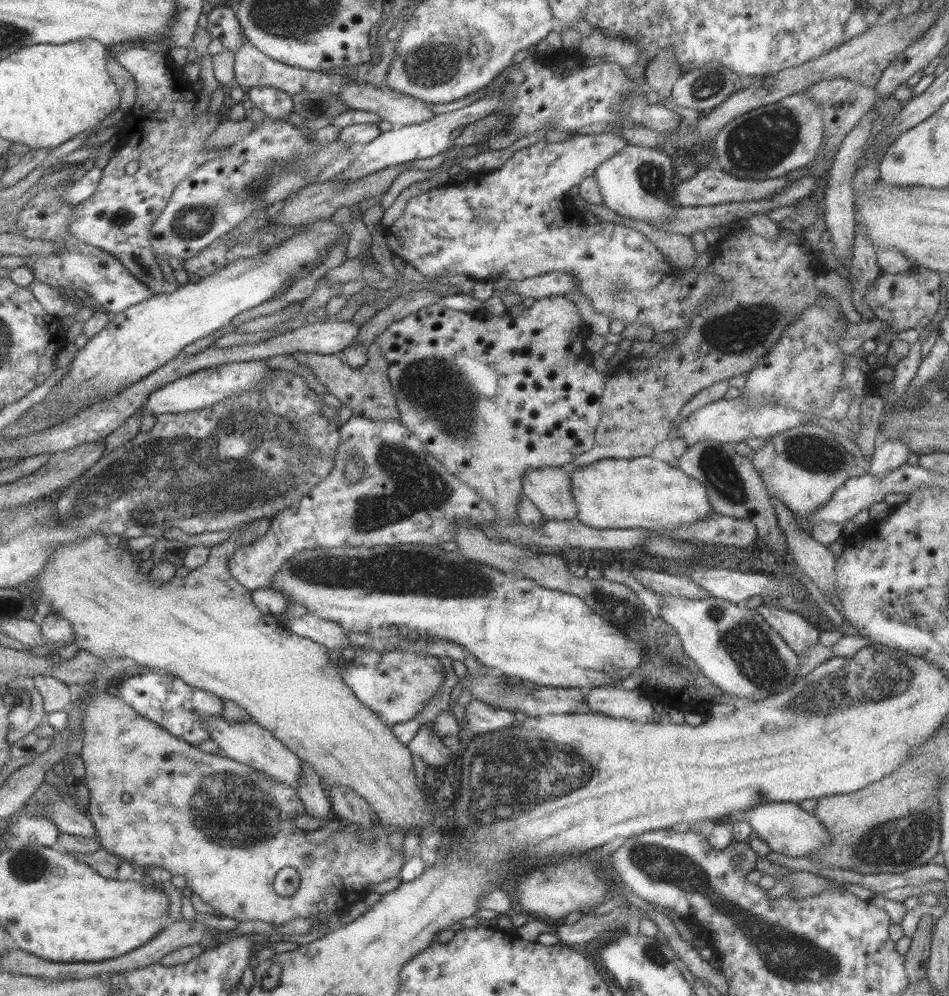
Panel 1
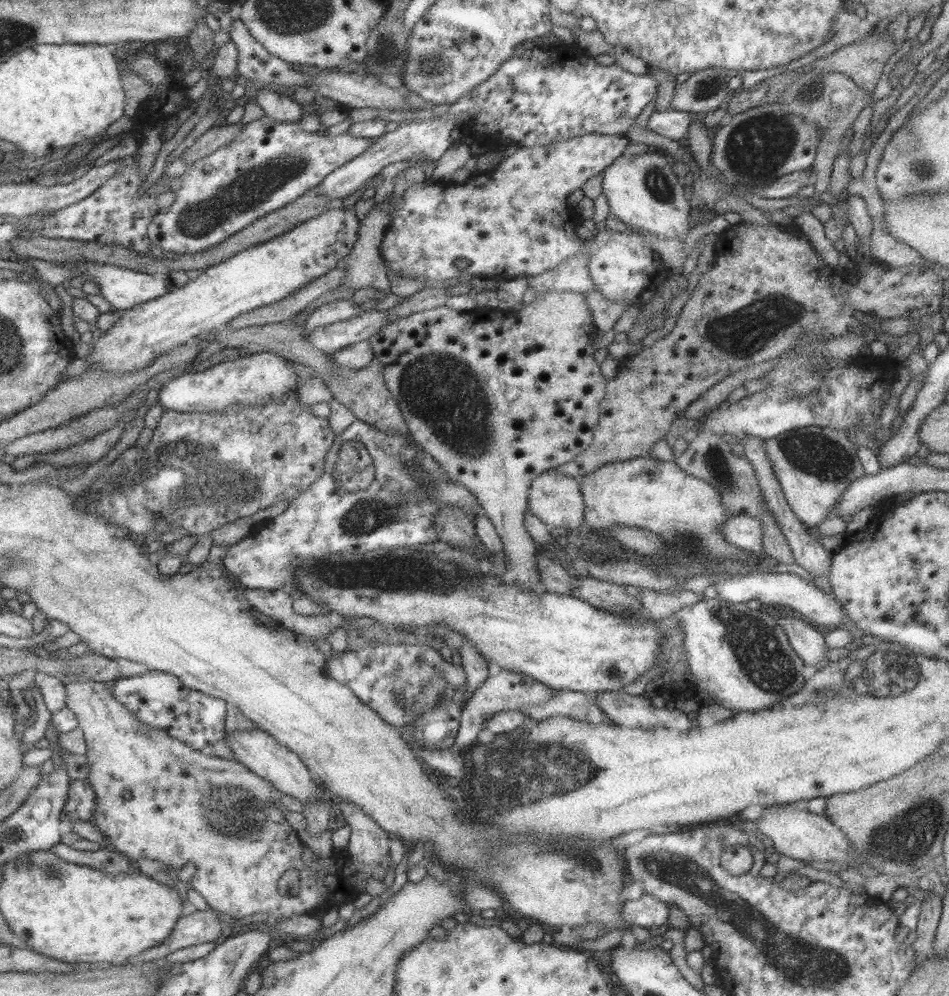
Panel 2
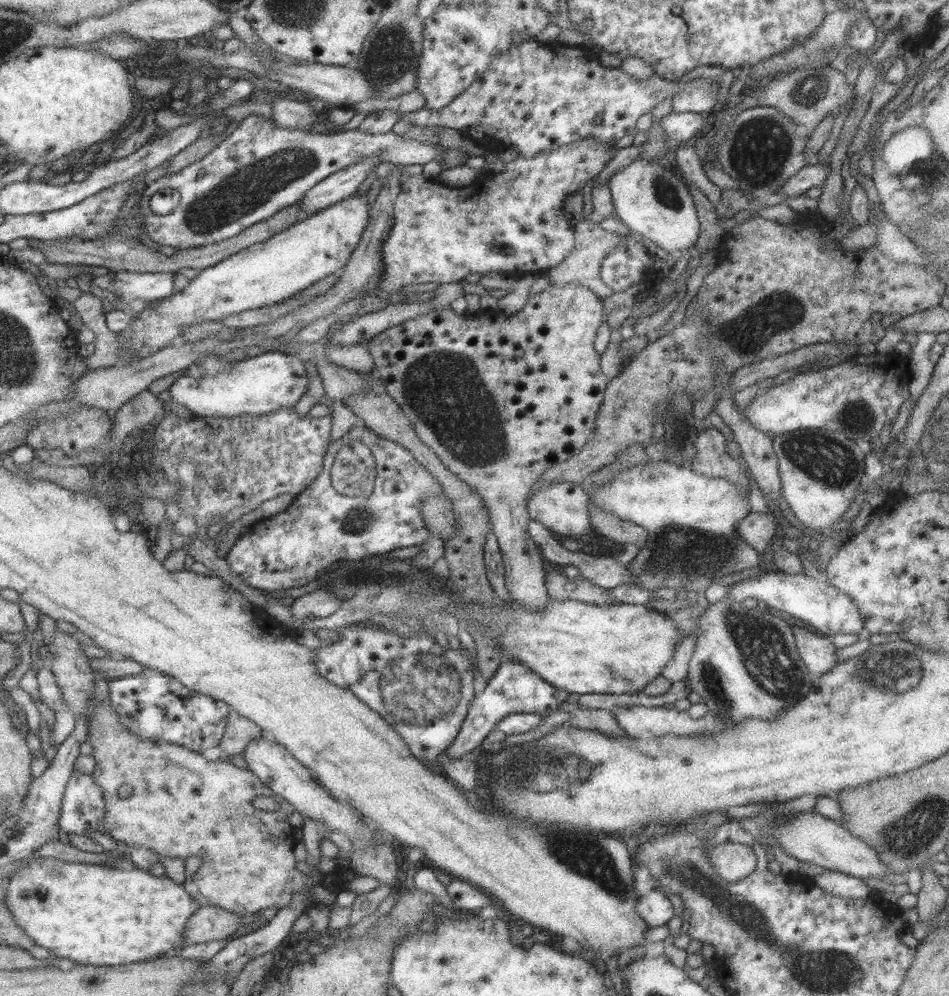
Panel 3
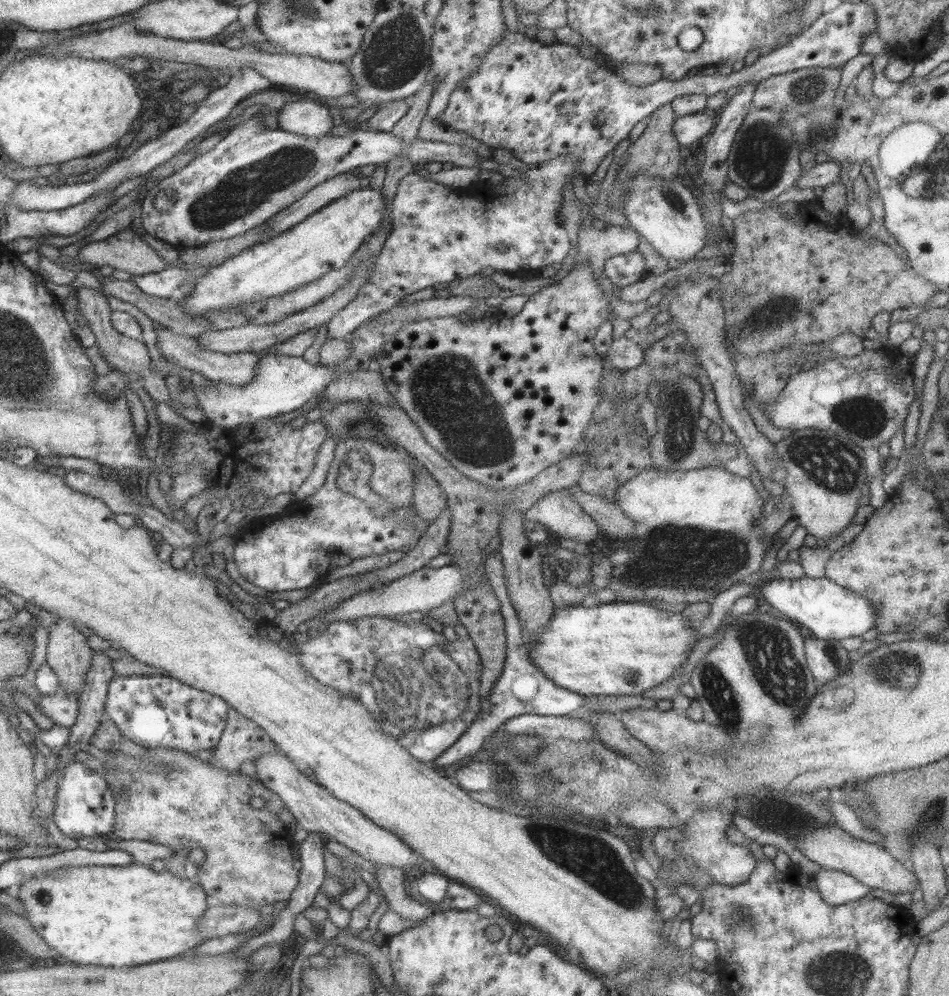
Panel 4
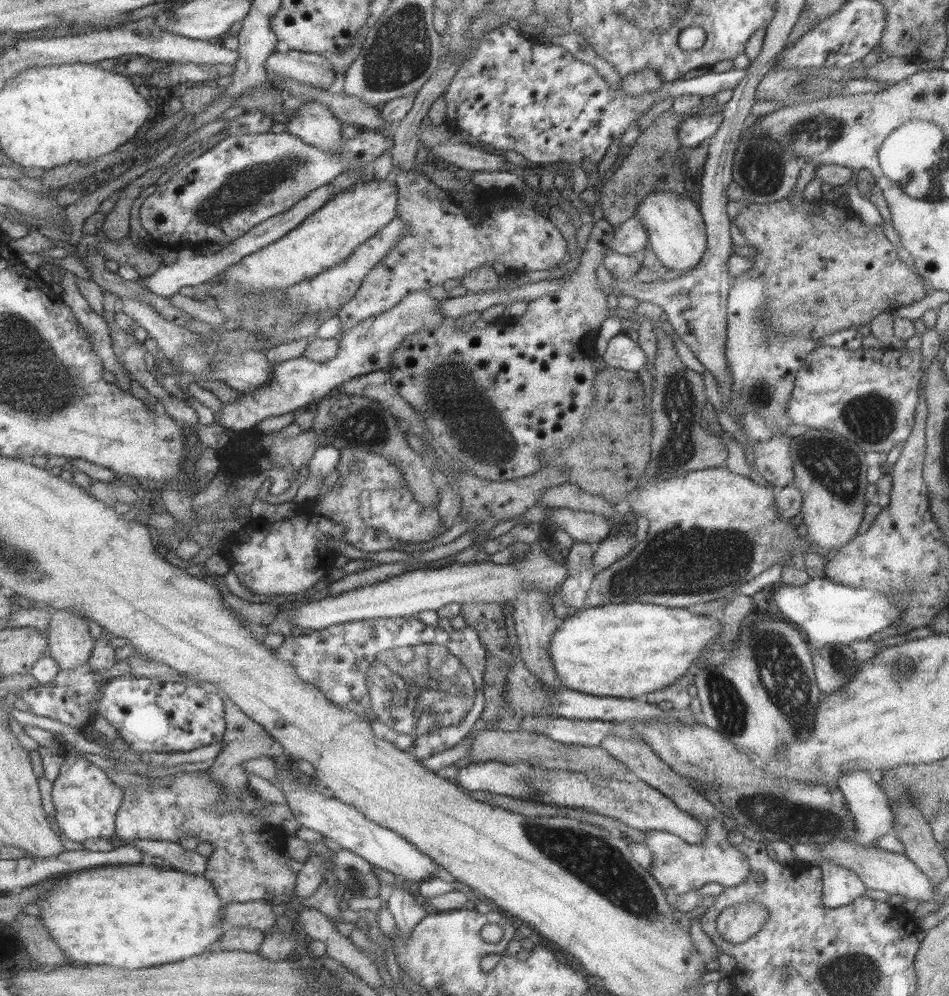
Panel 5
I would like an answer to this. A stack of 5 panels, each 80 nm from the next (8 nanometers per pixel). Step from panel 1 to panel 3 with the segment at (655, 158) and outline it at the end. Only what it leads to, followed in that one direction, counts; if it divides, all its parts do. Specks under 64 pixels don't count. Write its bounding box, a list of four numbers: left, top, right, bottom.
[606,159,699,255]

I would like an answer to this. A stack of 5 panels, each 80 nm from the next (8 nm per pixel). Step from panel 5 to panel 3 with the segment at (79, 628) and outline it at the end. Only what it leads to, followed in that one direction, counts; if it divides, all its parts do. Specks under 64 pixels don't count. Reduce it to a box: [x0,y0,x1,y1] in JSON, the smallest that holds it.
[46,631,309,915]

